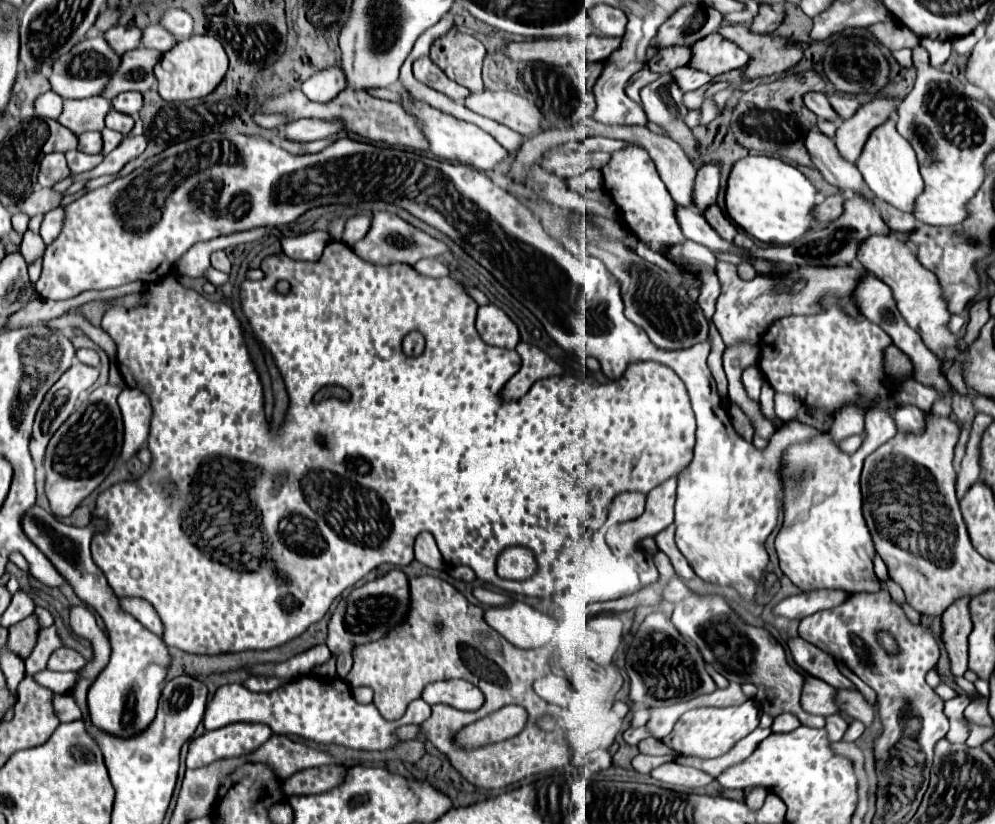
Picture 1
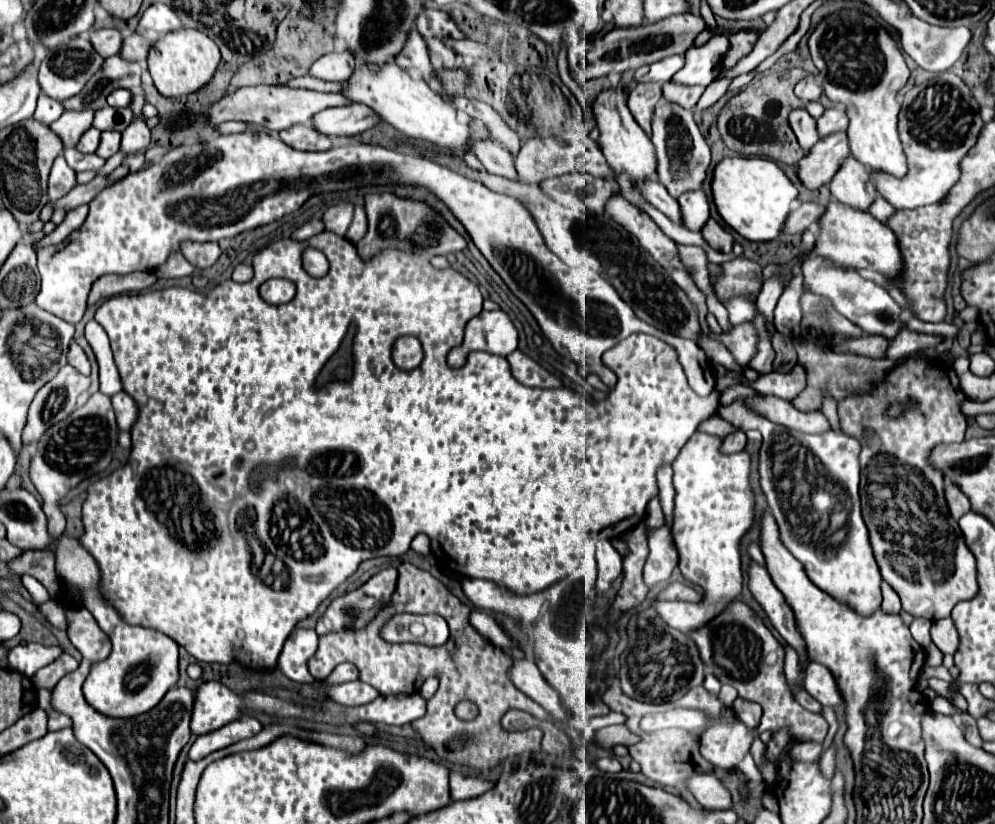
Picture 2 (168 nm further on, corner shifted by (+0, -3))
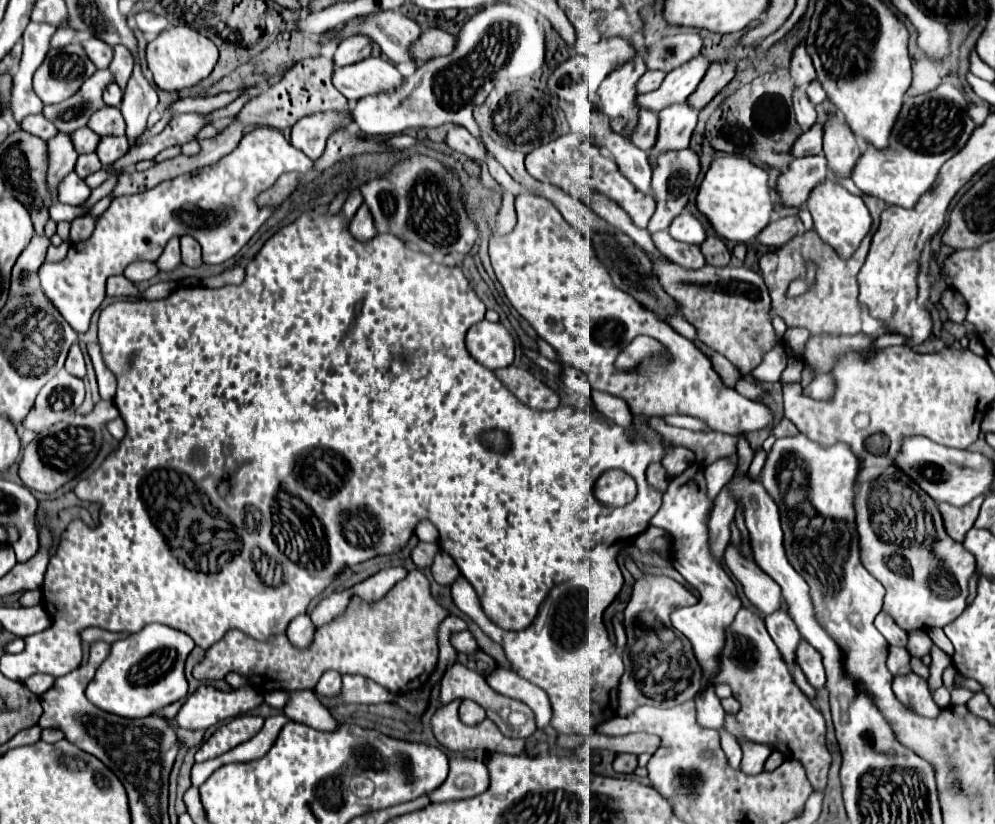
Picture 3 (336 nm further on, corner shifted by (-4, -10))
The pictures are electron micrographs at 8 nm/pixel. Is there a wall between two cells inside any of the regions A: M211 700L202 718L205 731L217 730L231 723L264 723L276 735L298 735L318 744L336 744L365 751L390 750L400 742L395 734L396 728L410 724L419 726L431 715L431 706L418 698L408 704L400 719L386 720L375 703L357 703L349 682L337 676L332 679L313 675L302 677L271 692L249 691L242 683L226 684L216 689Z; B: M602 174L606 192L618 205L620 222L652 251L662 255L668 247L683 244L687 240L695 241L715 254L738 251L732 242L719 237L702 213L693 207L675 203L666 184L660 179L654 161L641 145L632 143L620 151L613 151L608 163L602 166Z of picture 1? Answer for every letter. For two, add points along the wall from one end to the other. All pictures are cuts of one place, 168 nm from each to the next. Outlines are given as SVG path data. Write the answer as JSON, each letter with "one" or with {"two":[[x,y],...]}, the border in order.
{"A":"one","B":{"two":[[676,204],[674,207],[675,218],[686,240]]}}

